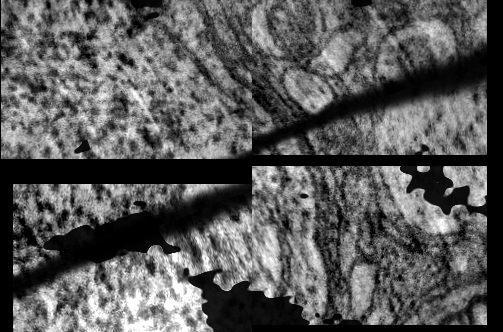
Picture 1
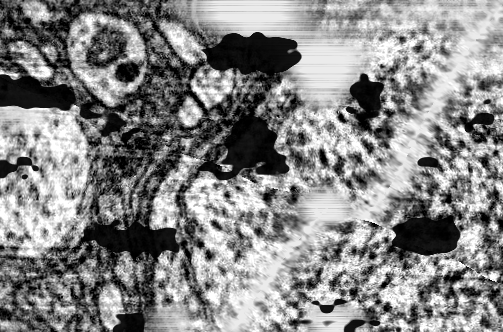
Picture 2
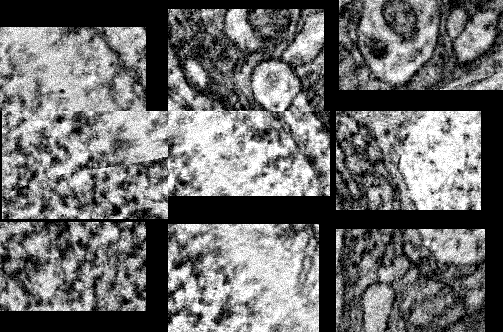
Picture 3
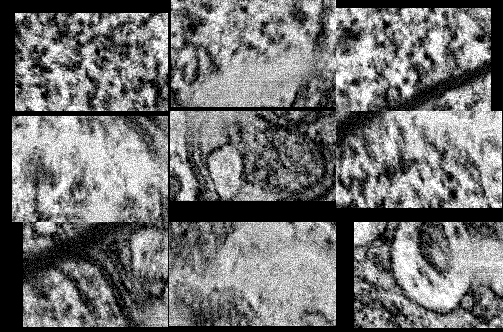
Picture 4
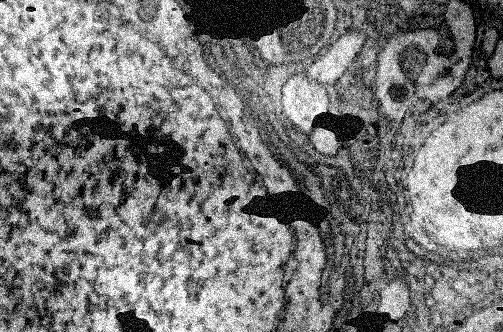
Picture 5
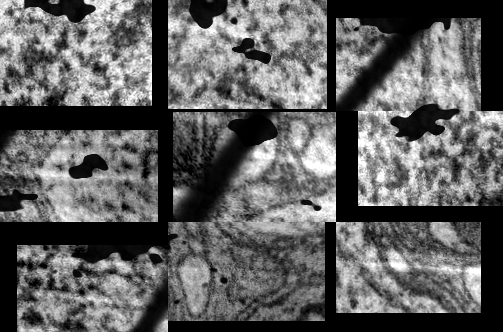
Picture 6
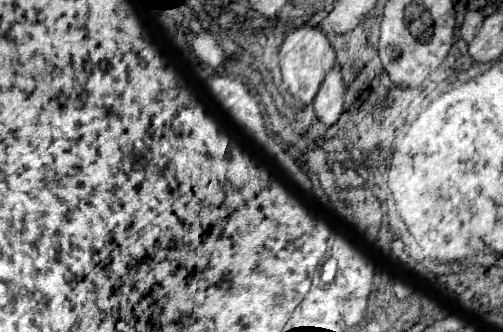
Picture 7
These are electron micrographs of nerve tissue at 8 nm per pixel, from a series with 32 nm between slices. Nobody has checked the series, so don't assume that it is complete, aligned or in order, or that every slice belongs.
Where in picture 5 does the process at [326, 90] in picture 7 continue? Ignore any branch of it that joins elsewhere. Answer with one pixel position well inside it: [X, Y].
[327, 140]

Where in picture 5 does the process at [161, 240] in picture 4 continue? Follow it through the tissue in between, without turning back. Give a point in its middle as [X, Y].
[304, 103]

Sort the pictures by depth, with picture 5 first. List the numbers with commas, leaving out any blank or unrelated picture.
5, 2, 1, 3, 7, 6, 4

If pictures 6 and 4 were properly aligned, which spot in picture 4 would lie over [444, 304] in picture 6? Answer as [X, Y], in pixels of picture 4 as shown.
[105, 277]

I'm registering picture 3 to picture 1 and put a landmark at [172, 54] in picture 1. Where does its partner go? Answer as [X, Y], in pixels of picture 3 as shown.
[110, 68]

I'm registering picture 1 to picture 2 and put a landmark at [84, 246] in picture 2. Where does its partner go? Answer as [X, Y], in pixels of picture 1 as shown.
[382, 226]

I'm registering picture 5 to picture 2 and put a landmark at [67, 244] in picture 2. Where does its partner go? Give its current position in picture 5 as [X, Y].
[428, 237]

